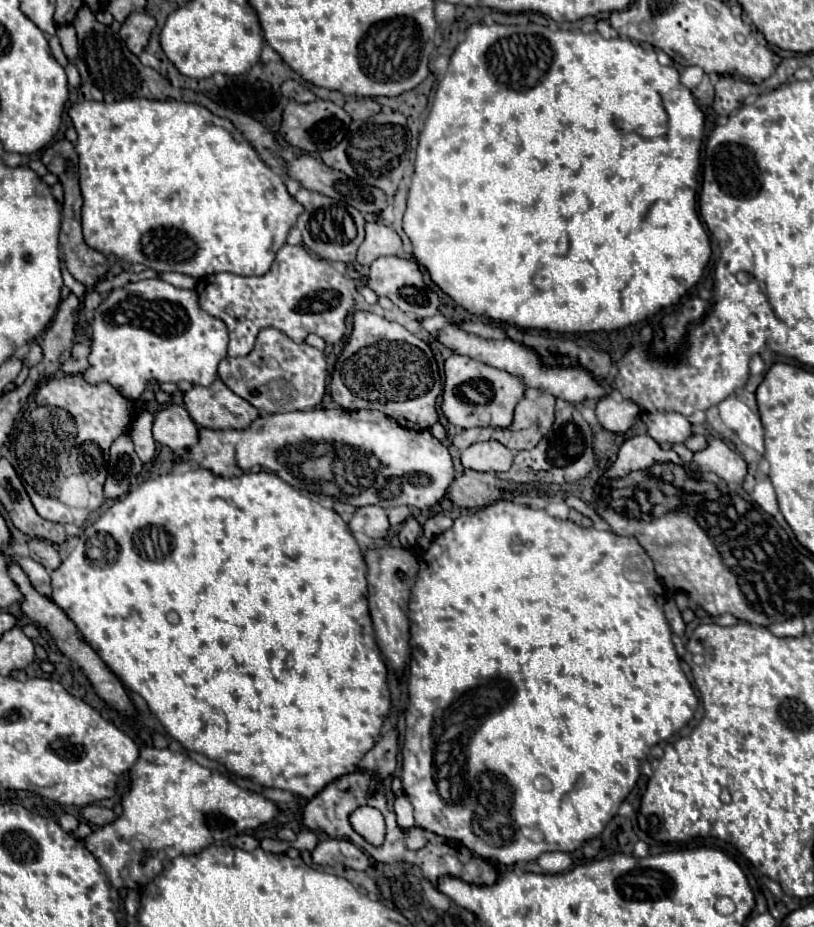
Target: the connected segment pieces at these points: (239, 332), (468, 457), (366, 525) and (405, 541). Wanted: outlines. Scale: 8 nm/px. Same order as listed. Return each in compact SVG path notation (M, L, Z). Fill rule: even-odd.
M284 245L276 253L276 259L266 275L240 277L240 275L232 275L232 273L216 273L216 275L200 279L196 285L196 293L198 293L202 309L206 313L214 313L216 317L220 317L226 323L226 327L230 331L228 357L240 357L240 355L248 355L252 351L256 335L264 327L274 327L274 329L288 333L288 337L294 343L304 343L306 335L314 333L314 335L322 337L324 343L338 345L346 333L346 317L354 309L354 303L356 303L354 291L358 291L364 285L368 285L368 275L360 275L358 279L352 279L348 273L340 271L334 263L312 255L304 245Z
M494 439L474 443L462 451L462 465L474 471L508 471L512 461L514 453Z
M366 505L366 507L360 507L354 517L350 519L350 529L356 533L356 531L362 531L366 533L368 537L372 539L378 539L378 537L386 537L388 533L388 517L386 517L386 511L378 505Z
M408 517L408 519L404 521L404 525L402 525L398 537L400 537L402 547L406 547L406 545L416 545L416 541L418 541L420 535L422 535L420 523L418 523L414 517Z

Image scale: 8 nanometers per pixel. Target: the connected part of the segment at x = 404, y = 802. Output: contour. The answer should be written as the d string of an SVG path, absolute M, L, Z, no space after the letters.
M402 795L402 797L396 797L394 801L394 811L396 811L396 821L398 821L398 827L402 831L414 827L414 815L412 815L412 805L410 801Z

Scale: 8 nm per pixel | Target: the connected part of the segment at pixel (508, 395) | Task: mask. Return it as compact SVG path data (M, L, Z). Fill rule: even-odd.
M450 355L444 363L446 383L444 383L444 401L442 411L448 421L460 429L470 427L510 427L514 407L524 395L524 383L506 373L490 367L486 363L478 363L466 355Z

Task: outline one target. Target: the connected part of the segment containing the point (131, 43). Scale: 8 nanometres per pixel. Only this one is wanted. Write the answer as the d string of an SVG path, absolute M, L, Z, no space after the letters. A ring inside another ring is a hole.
M132 13L122 23L120 37L124 39L124 43L130 47L130 51L134 55L140 55L144 51L144 47L148 45L148 39L150 39L154 25L156 25L156 21L148 13Z

